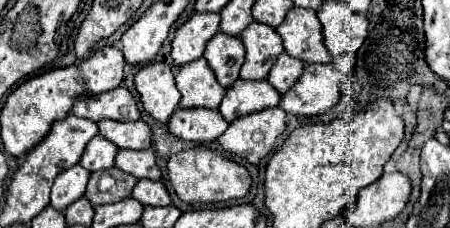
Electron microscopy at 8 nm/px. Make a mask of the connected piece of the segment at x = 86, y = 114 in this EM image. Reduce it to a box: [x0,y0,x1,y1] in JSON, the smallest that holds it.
[71,85,139,123]

